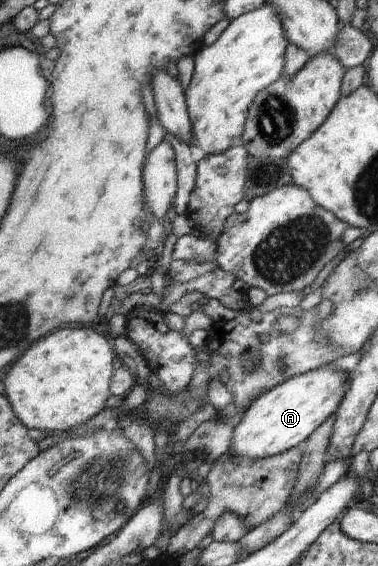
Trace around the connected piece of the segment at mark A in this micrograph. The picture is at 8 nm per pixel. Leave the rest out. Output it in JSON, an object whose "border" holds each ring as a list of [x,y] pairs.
{"border":[[[324,365],[306,373],[289,377],[282,383],[272,387],[272,389],[261,393],[251,401],[251,404],[242,413],[238,423],[233,425],[233,438],[229,445],[229,453],[245,458],[263,458],[282,453],[303,442],[314,429],[335,413],[347,390],[347,373],[349,379],[350,372],[341,369],[335,370]]]}

